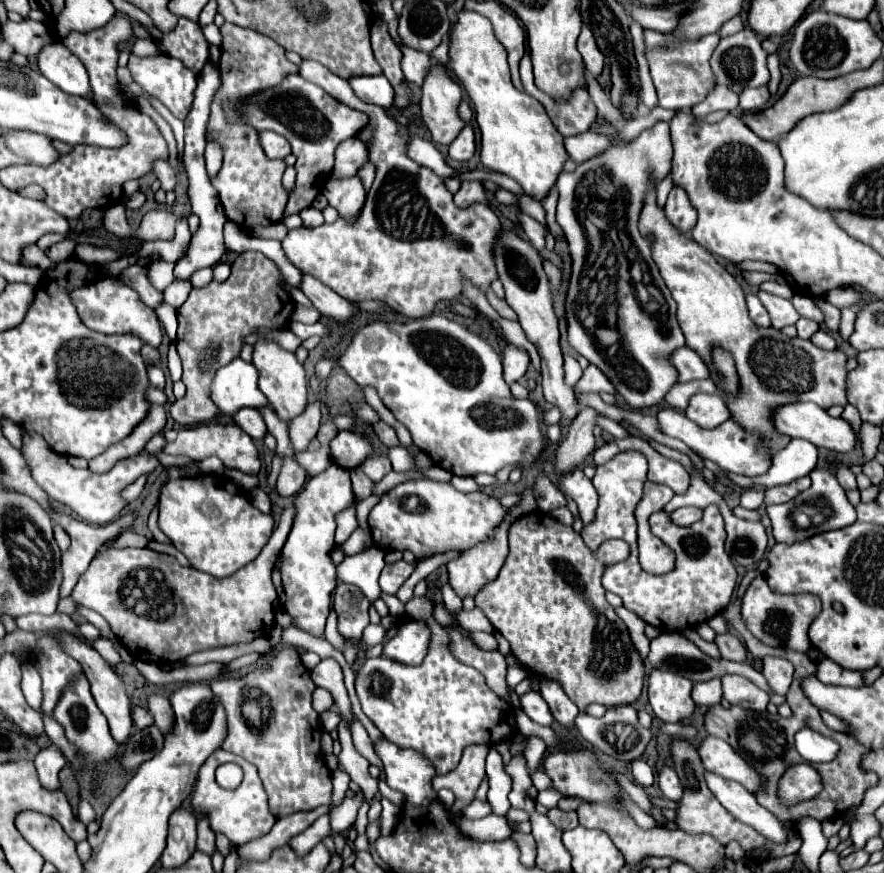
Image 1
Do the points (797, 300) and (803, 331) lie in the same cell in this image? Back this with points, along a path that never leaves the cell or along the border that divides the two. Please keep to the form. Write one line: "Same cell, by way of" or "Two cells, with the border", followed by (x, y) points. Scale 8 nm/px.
Two cells, with the border (801, 318), (812, 319), (812, 321), (815, 321), (816, 323), (822, 325)

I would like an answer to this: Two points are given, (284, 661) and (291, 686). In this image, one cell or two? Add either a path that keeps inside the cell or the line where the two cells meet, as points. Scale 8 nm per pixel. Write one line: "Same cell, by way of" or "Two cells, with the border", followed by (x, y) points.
Same cell, by way of (280, 676)

